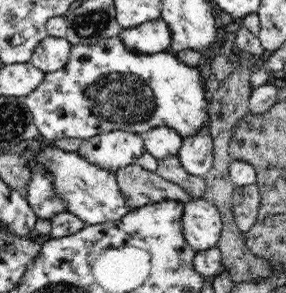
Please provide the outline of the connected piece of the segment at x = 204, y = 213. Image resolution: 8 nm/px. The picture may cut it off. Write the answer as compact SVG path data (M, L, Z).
M204 197L184 203L183 234L196 253L217 247L222 224L218 208Z

